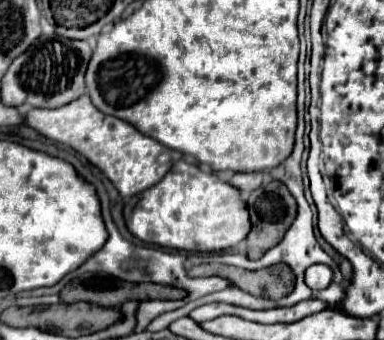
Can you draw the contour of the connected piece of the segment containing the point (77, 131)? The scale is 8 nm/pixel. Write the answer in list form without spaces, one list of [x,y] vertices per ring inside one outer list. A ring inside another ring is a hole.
[[[87,94],[61,108],[33,108],[27,114],[27,124],[39,130],[43,136],[69,144],[71,148],[81,152],[89,162],[105,172],[105,176],[115,184],[123,198],[133,198],[143,190],[155,186],[173,168],[173,164],[181,160],[179,152],[169,150],[157,140],[141,134],[133,124],[97,110]]]

